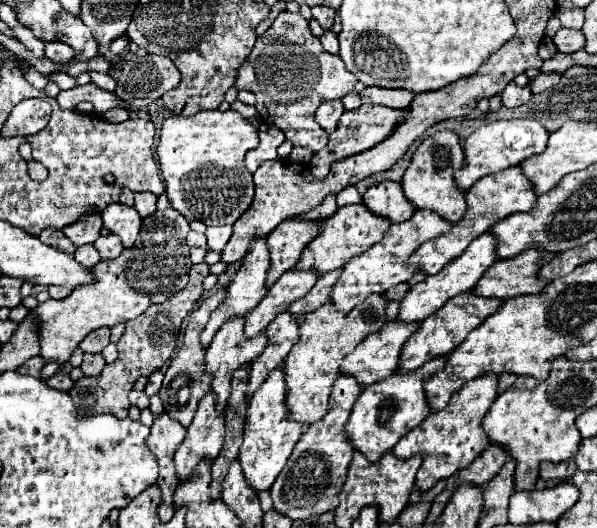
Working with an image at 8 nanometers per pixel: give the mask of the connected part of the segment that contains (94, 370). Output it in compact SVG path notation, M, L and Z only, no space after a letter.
M85 355L83 357L83 363L81 363L81 369L87 377L97 377L105 367L105 359L101 355Z

